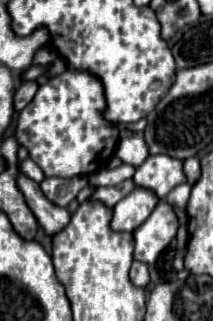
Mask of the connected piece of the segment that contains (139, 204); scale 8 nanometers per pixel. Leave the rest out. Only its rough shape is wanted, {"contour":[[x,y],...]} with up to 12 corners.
{"contour":[[135,188],[115,204],[111,228],[137,230],[159,200]]}

